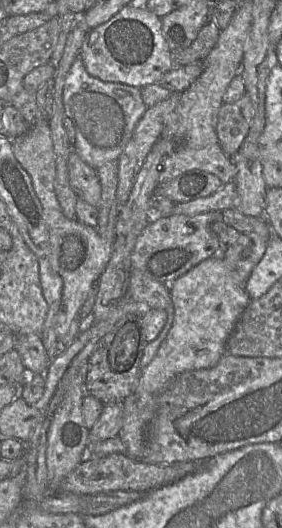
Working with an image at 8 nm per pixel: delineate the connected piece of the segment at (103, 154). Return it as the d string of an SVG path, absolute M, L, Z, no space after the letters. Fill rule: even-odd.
M81 57L73 62L66 76L63 106L66 117L73 121L76 130L74 151L95 169L105 162L118 161L135 127L148 109L142 100L140 88L104 82L91 76Z

